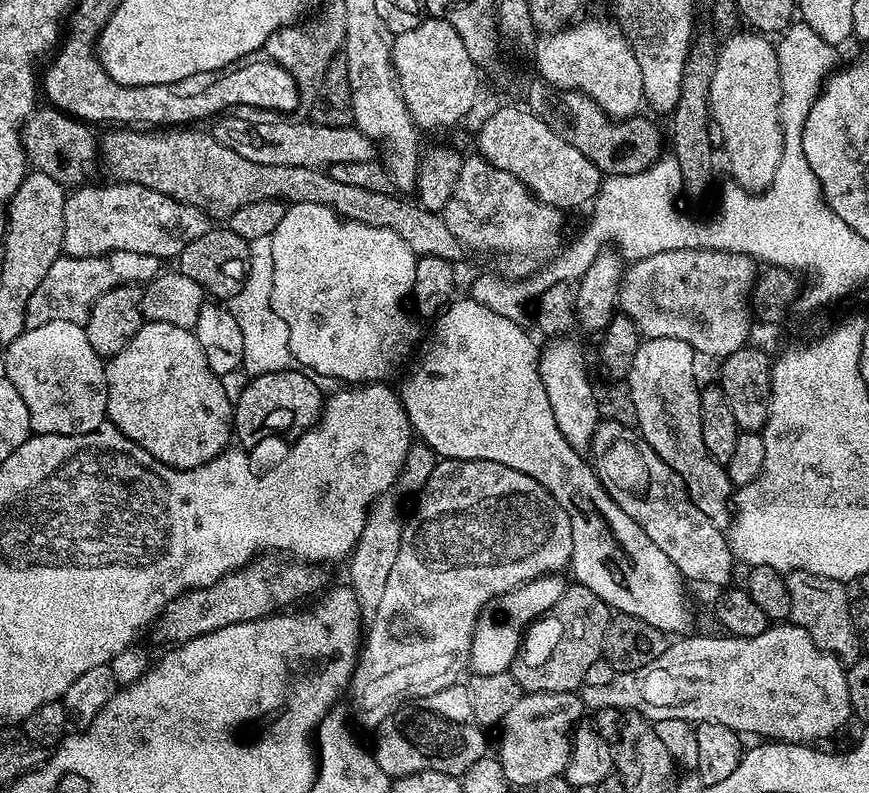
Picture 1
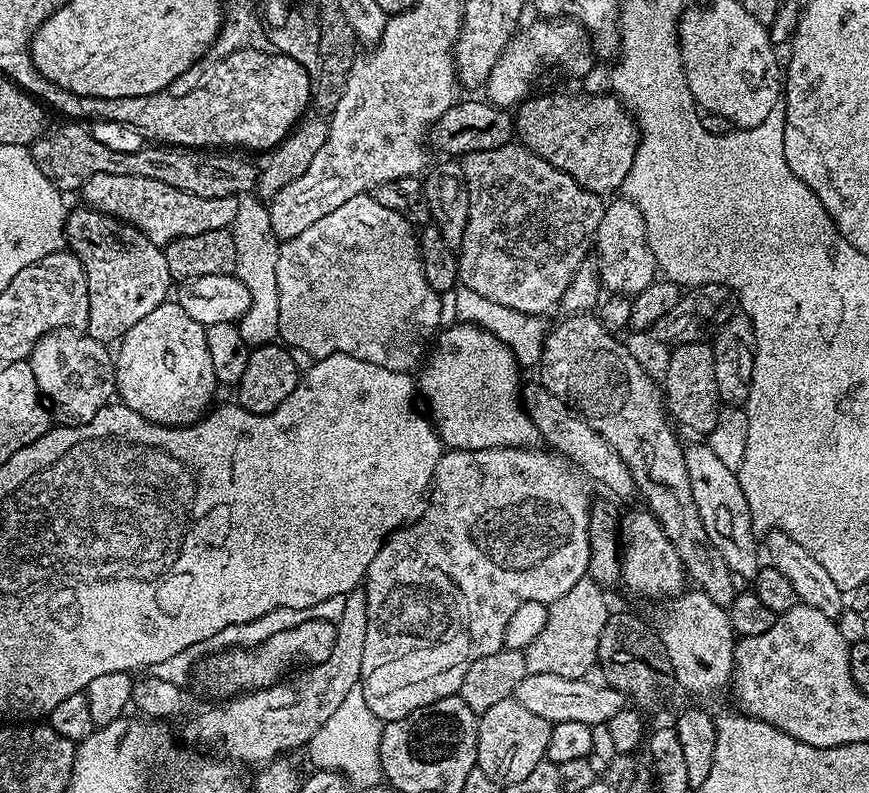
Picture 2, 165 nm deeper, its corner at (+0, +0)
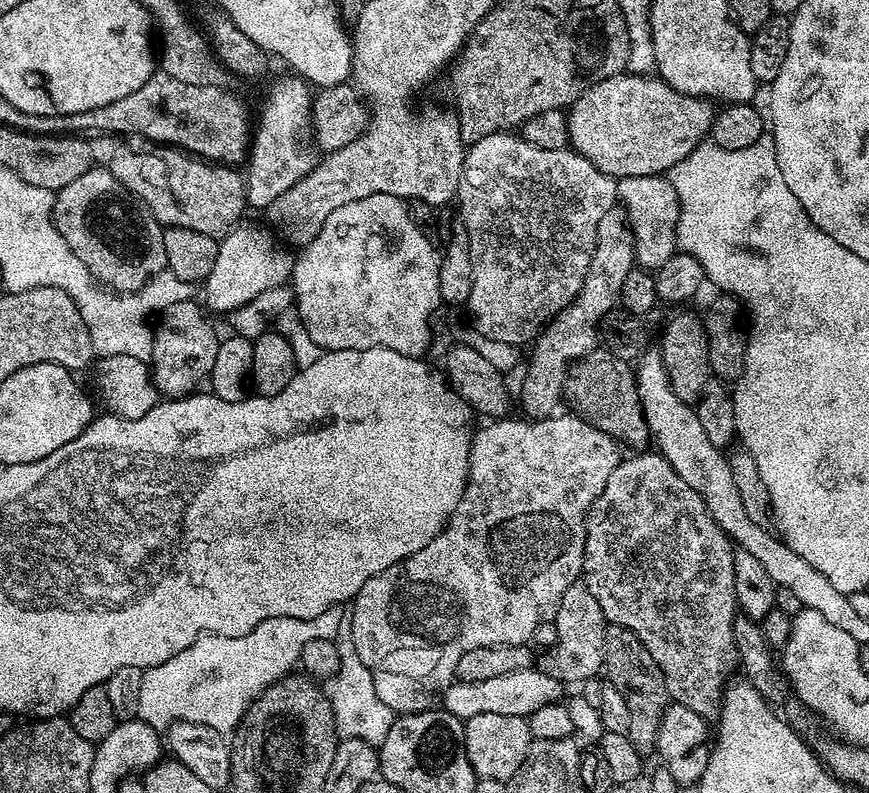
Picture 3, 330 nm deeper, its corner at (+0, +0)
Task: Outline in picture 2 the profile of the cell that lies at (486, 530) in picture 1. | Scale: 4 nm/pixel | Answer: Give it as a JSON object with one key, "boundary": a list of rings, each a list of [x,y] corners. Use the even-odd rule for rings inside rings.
{"boundary":[[[539,447],[522,448],[487,448],[486,450],[448,450],[441,456],[438,466],[432,475],[430,499],[425,503],[424,511],[415,520],[402,528],[397,528],[388,541],[374,554],[374,562],[370,562],[368,575],[362,587],[366,594],[366,646],[362,653],[362,674],[359,688],[363,690],[366,706],[374,710],[381,722],[406,718],[406,714],[414,714],[422,706],[430,706],[436,700],[447,696],[455,696],[462,686],[462,678],[466,678],[466,670],[478,662],[478,658],[486,658],[486,654],[494,654],[504,647],[506,622],[514,615],[514,610],[526,602],[542,602],[552,604],[574,582],[585,579],[589,575],[590,542],[588,541],[588,513],[590,499],[584,489],[586,480],[575,467],[569,466],[559,455],[551,451],[539,452]]]}

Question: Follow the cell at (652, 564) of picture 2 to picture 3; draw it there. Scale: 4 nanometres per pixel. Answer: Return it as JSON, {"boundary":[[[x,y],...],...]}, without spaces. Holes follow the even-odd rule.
{"boundary":[[[644,450],[632,457],[621,459],[620,465],[606,478],[606,486],[602,486],[602,494],[594,498],[586,518],[586,546],[584,547],[584,570],[582,582],[598,598],[598,606],[602,606],[602,614],[608,624],[617,624],[630,630],[650,650],[650,658],[658,662],[658,670],[662,670],[662,678],[666,682],[669,697],[682,706],[690,706],[694,714],[705,718],[716,718],[720,714],[720,705],[724,699],[724,690],[729,683],[728,675],[738,664],[736,642],[734,640],[734,622],[738,615],[736,591],[734,590],[734,543],[718,526],[718,522],[708,513],[706,502],[698,494],[678,478],[678,474],[670,466],[670,462],[655,450]]]}

